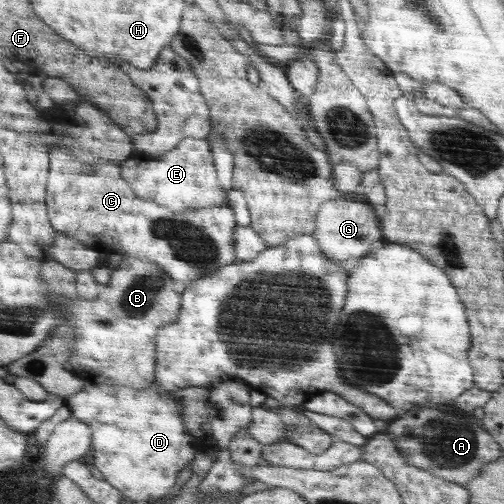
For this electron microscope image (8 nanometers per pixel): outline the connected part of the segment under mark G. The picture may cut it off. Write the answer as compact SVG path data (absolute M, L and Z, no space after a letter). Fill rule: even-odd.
M341 194L337 199L325 202L322 205L320 214L317 214L318 230L311 235L317 239L318 246L322 252L330 257L337 265L345 264L348 258L362 258L370 254L372 244L382 238L380 232L380 220L376 218L374 209L370 204L364 204L360 195Z

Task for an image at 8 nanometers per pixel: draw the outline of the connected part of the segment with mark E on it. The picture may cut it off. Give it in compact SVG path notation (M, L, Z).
M187 138L177 149L159 157L139 153L132 156L122 168L126 180L134 186L134 192L140 198L152 198L154 202L171 208L174 212L186 212L190 208L216 208L230 202L226 190L218 180L209 139Z

